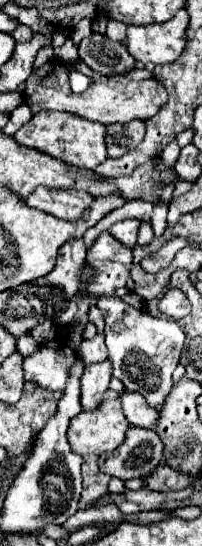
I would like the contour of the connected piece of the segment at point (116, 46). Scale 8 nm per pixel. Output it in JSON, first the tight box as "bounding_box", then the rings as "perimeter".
{"bounding_box":[78,33,134,75],"perimeter":[[[92,33],[78,47],[82,61],[100,75],[124,73],[134,69],[134,57],[128,53],[126,45],[120,41],[112,41],[106,35]]]}

